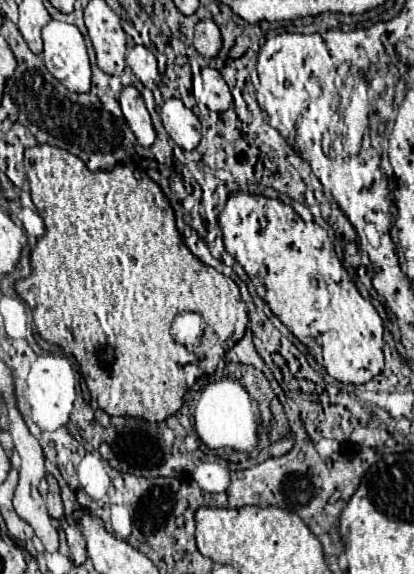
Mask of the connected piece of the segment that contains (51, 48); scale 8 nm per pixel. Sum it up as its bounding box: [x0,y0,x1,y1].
[43,21,91,93]

